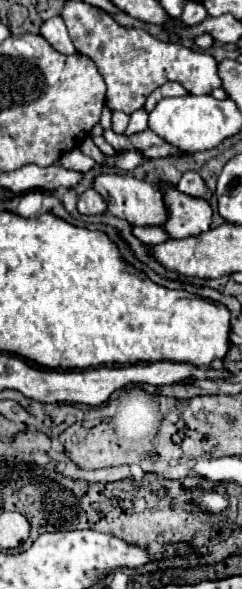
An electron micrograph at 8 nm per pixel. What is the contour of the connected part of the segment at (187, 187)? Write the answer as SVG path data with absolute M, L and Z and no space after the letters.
M185 172L183 178L179 180L177 188L193 198L203 198L205 196L205 182L197 172Z

